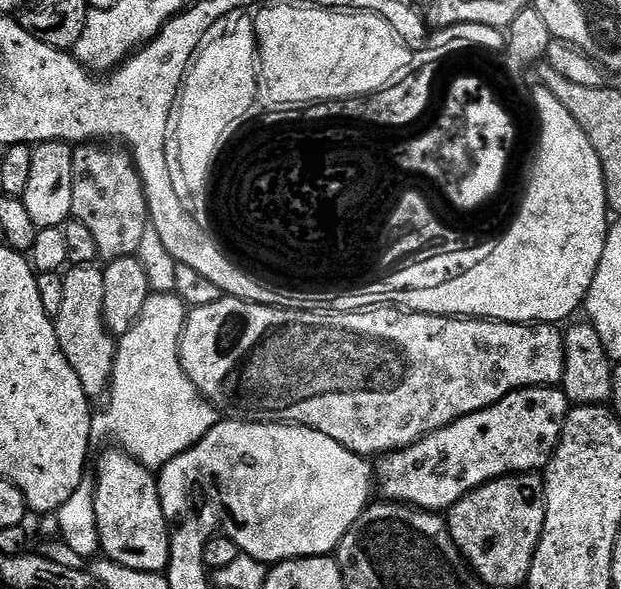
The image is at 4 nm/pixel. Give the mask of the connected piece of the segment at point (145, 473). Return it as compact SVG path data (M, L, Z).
M107 449L99 459L95 471L99 476L93 479L95 484L95 534L98 546L106 558L129 569L138 571L166 572L171 556L171 529L165 521L159 496L159 480L152 468L141 465L131 455L118 449Z

